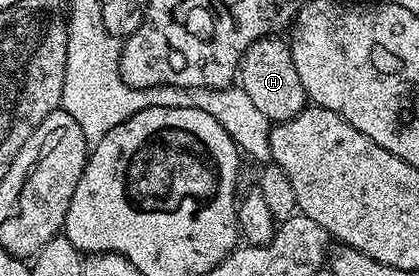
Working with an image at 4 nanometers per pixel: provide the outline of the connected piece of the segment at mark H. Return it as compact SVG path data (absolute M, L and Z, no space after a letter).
M282 37L257 39L246 50L240 68L240 86L244 89L244 93L248 93L248 98L256 104L256 109L260 109L260 113L270 118L271 124L288 121L308 106L300 73L296 73L296 65L292 62L290 44Z

